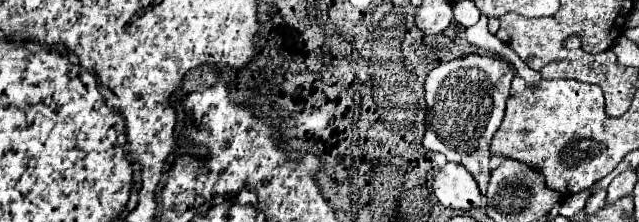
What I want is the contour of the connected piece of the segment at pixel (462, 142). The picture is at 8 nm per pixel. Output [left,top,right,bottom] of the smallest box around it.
[423,53,514,196]

